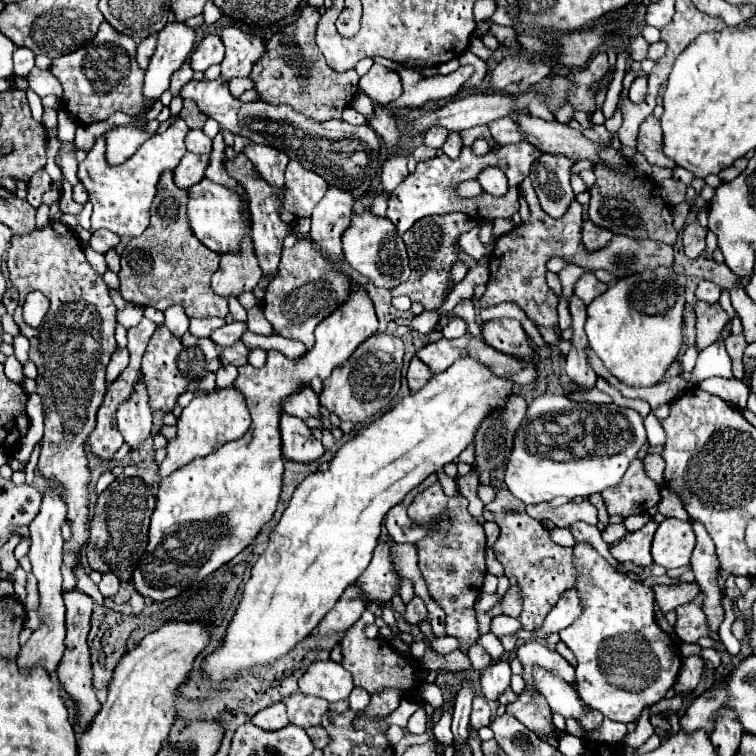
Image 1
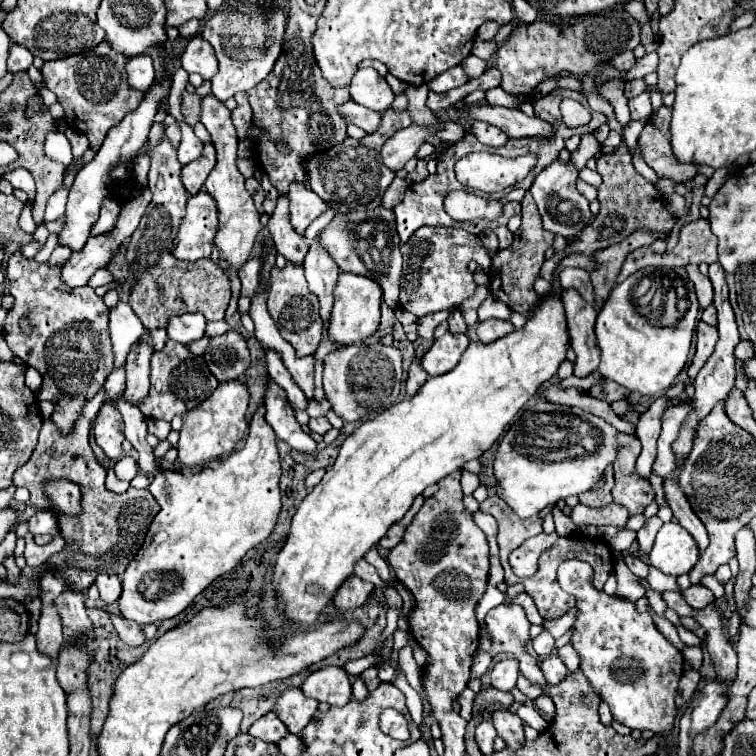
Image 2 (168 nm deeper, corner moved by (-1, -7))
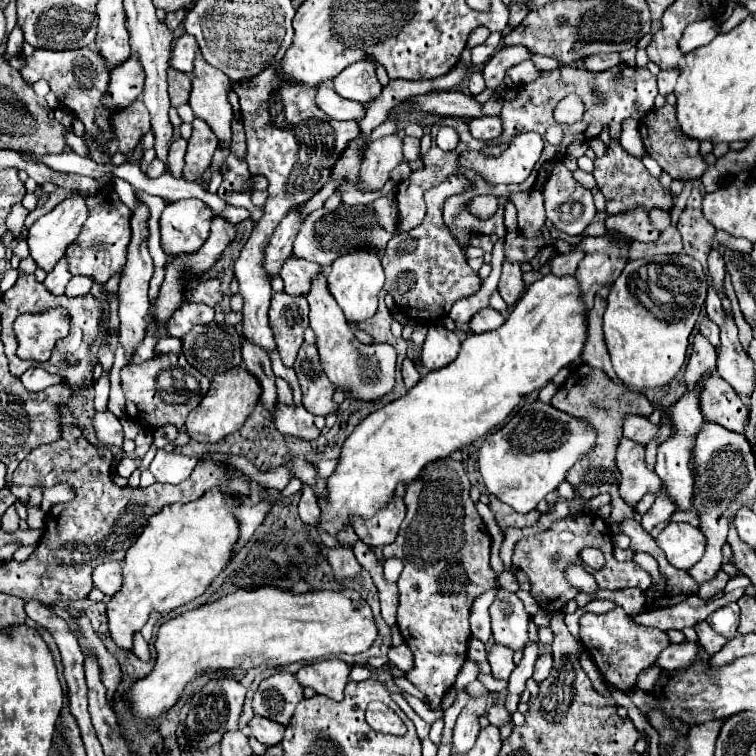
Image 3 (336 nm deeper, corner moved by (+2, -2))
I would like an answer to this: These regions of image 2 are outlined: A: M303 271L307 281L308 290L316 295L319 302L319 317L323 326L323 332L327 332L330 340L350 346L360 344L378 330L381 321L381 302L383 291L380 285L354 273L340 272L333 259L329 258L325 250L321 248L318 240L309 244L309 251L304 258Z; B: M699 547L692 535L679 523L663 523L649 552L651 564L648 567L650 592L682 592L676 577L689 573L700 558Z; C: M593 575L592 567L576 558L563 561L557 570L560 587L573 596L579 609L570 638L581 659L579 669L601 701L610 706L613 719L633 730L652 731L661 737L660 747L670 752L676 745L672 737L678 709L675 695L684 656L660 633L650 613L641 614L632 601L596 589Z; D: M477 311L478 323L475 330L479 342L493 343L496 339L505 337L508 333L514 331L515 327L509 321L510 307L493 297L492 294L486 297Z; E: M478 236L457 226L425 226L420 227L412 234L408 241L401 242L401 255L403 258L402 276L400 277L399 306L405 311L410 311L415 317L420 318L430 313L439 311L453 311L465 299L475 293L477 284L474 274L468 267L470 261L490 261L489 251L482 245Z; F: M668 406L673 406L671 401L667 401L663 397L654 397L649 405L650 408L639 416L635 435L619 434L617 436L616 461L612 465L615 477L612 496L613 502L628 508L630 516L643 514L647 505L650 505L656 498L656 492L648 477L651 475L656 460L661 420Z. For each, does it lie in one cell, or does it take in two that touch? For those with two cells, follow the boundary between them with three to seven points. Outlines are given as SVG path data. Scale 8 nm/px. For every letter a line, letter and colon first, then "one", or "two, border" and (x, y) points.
A: two, border (340, 272), (333, 287), (332, 308), (327, 331)
B: two, border (651, 565), (663, 572), (675, 577)
C: one
D: two, border (508, 320), (491, 317), (478, 322)
E: one
F: two, border (634, 435), (640, 443), (640, 452), (635, 468), (641, 475), (647, 478)

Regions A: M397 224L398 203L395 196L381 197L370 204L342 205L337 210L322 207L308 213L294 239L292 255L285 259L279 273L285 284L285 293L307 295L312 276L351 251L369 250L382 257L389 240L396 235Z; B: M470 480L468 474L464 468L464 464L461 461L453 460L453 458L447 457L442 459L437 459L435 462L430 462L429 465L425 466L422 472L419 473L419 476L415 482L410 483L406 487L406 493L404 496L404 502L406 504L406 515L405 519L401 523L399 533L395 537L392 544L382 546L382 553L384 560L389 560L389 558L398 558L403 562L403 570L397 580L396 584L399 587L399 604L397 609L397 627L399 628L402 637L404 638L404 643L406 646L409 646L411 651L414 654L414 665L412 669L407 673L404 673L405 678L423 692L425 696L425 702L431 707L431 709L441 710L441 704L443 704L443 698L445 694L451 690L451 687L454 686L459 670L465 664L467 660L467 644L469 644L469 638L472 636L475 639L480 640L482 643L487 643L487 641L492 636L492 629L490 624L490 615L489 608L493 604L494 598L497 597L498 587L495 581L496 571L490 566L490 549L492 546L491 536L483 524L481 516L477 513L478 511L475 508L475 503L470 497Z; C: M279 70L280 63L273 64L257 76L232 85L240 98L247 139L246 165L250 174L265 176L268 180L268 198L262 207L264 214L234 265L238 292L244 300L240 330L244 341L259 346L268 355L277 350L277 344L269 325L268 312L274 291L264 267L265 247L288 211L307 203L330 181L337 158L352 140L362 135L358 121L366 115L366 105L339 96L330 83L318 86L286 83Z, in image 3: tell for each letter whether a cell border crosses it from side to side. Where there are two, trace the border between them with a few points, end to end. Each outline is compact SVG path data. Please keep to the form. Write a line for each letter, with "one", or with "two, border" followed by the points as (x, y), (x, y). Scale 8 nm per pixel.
A: two, border (292, 255), (317, 263), (323, 269)
B: two, border (496, 587), (487, 588), (472, 602), (469, 611), (469, 627), (472, 635)
C: two, border (318, 86), (314, 100), (328, 115), (333, 119), (357, 121)

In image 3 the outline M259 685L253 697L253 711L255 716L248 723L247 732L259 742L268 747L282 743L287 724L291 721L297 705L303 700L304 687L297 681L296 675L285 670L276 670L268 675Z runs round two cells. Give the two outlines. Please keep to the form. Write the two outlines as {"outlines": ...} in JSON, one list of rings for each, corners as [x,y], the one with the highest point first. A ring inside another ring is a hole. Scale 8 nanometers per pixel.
{"outlines":[[[[285,670],[272,672],[260,684],[252,700],[254,714],[287,726],[304,698],[304,687]]],[[[253,716],[248,723],[247,732],[254,736],[259,742],[268,747],[282,743],[286,726],[268,720],[268,718]]]]}

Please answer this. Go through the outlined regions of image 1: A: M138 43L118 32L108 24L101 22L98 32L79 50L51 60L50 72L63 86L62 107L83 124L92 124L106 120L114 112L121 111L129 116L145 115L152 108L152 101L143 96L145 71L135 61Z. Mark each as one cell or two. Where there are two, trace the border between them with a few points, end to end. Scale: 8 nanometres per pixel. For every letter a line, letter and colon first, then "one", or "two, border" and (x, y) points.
A: one

